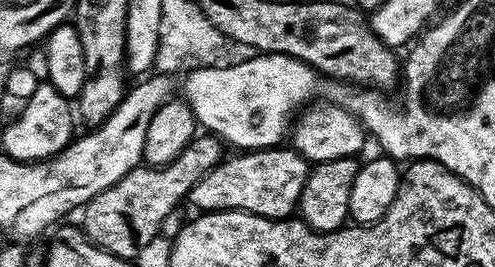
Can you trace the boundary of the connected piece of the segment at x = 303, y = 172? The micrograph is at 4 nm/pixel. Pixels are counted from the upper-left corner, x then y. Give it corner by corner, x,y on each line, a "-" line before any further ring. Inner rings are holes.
278,146
276,148
258,148
245,150
240,154
233,154
230,158
222,159
210,172
189,191
188,203
193,203
201,212
250,212
263,218
283,220
294,215
301,199
301,191
309,177
310,161
300,156
292,146

